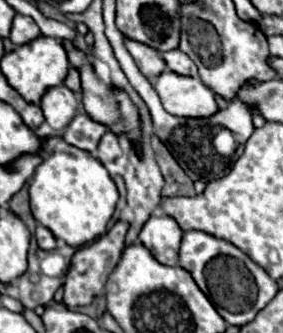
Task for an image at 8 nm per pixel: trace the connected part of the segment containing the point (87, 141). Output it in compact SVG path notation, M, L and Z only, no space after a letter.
M79 113L71 125L67 125L67 129L63 131L63 139L77 147L77 149L83 149L83 151L89 151L91 155L95 153L97 145L99 145L99 139L103 137L107 129L103 129L103 125L91 121L87 117L87 113Z

